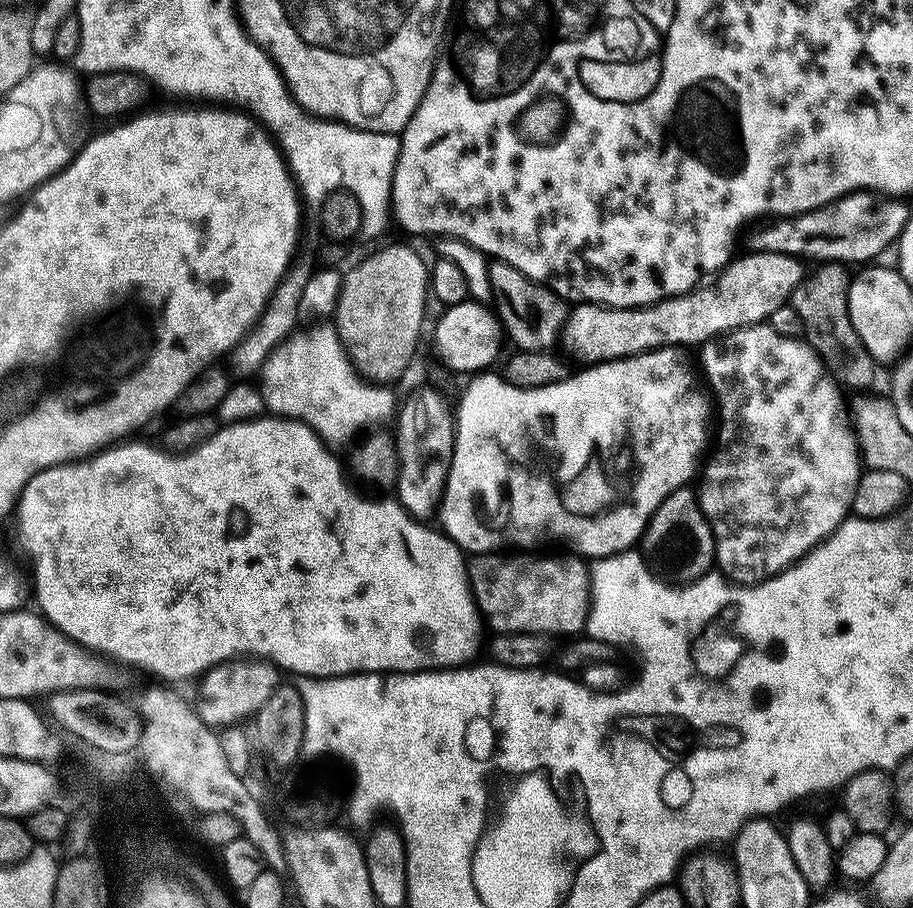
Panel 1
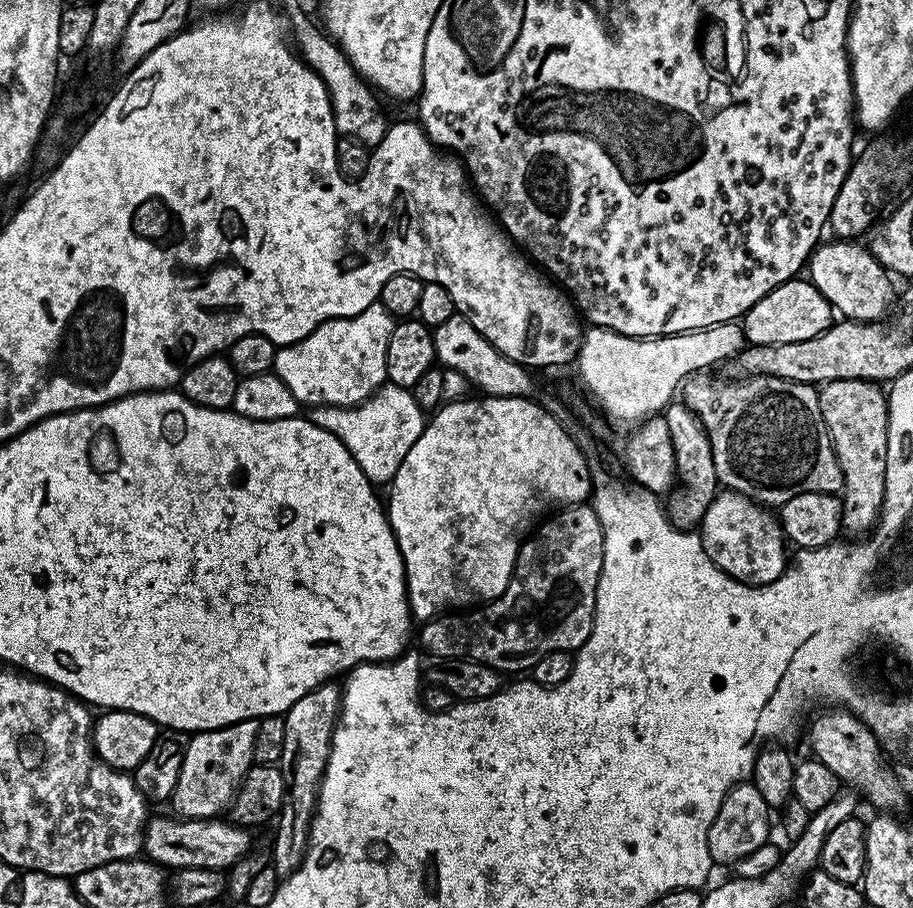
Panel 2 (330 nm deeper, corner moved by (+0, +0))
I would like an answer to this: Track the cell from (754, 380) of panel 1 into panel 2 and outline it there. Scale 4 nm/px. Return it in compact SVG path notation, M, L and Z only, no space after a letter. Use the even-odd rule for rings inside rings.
M717 491L702 518L698 535L706 554L728 576L743 584L769 584L784 573L786 537L780 521L767 507L737 492Z

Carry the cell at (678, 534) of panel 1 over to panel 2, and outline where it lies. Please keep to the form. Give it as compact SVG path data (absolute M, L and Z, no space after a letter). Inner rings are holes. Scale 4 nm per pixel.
M683 402L669 404L662 414L666 418L666 426L670 426L670 442L674 444L674 462L678 481L678 486L673 487L666 496L668 521L676 528L696 530L699 529L702 518L718 491L710 440L700 419Z

